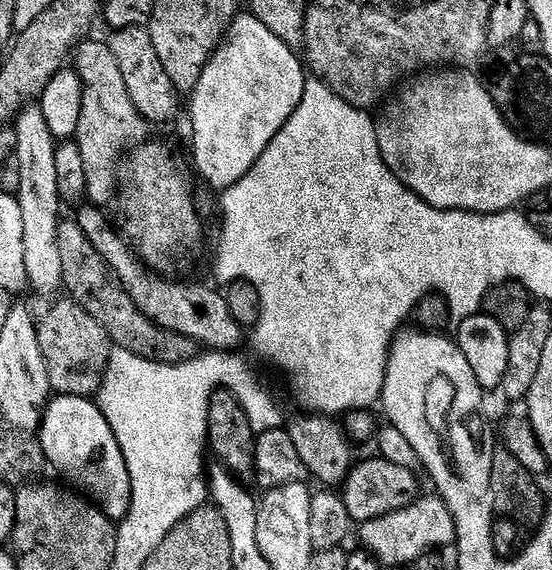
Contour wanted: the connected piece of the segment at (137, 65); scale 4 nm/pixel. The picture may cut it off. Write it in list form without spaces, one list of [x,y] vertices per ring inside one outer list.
[[[147,26],[122,27],[113,30],[111,34],[110,46],[114,58],[118,61],[118,69],[122,69],[126,89],[129,90],[130,99],[134,101],[140,115],[152,125],[174,118],[180,111],[182,95],[176,90],[174,81],[170,81],[170,73],[162,69],[162,61],[158,61],[158,53],[154,49],[154,41]]]

